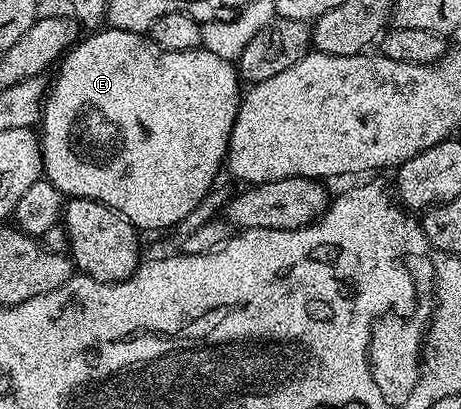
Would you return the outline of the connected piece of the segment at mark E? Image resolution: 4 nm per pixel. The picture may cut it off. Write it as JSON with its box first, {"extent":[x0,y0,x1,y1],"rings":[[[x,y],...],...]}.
{"extent":[39,28,241,231],"rings":[[[99,28],[82,40],[75,43],[63,55],[54,71],[55,82],[48,89],[43,99],[43,116],[41,119],[41,133],[39,147],[43,150],[43,174],[46,181],[53,183],[68,199],[88,198],[97,200],[117,213],[124,214],[140,231],[167,230],[178,227],[179,222],[188,216],[207,196],[216,185],[219,170],[224,169],[227,156],[229,136],[233,132],[233,124],[237,120],[239,103],[241,101],[241,79],[238,69],[228,59],[217,56],[205,49],[190,50],[189,52],[169,52],[163,50],[150,37],[134,34],[128,30],[112,30]]]}

